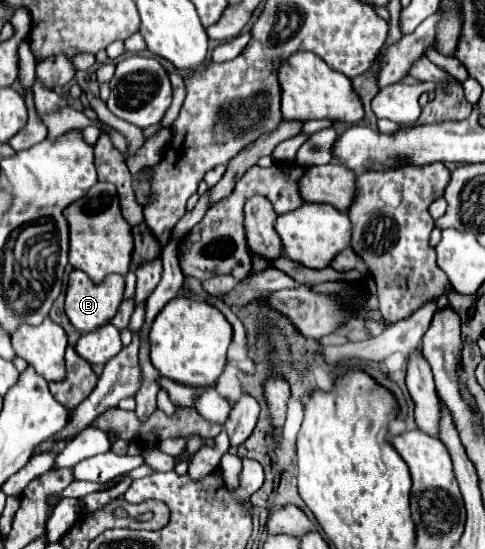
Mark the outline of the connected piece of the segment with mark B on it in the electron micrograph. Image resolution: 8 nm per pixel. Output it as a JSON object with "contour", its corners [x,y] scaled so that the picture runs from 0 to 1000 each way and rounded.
{"contour":[[[151,492],[142,499],[142,521],[138,521],[138,543],[134,543],[134,572],[167,608],[192,605],[196,597],[212,594],[216,587],[225,587],[241,572],[241,561],[245,561],[245,554],[254,546],[254,528],[258,528],[258,506],[245,503],[245,499],[229,499],[212,514],[196,517],[167,492]]]}

